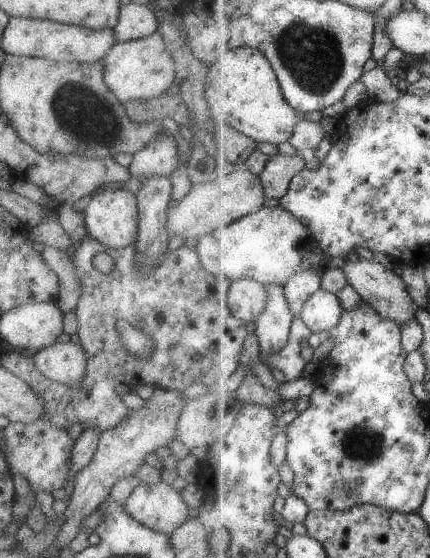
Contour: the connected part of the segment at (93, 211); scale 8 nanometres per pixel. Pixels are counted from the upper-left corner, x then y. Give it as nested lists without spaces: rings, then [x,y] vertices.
[[[100,190],[83,209],[84,228],[87,236],[112,249],[135,244],[137,236],[137,208],[135,197],[126,190]]]

